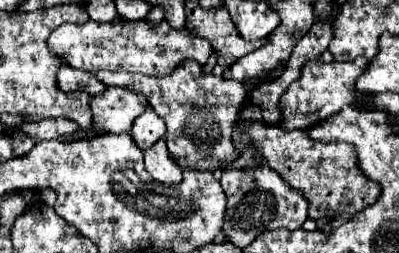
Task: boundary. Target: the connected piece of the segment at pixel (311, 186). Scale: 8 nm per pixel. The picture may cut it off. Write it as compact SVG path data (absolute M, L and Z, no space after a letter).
M243 120L235 122L233 142L239 152L243 152L247 144L255 144L263 158L267 158L267 164L279 172L283 180L287 180L293 188L303 190L309 200L309 218L317 222L317 230L321 232L331 232L333 228L345 224L353 214L373 206L381 194L379 184L367 180L367 176L359 170L355 150L351 150L347 142L311 142L303 130L287 132L277 126L273 128Z

